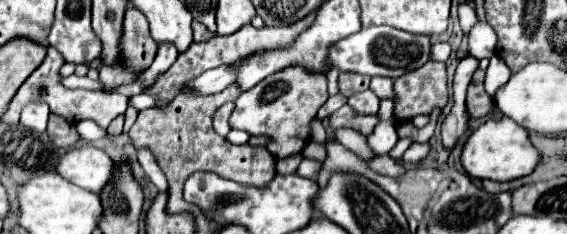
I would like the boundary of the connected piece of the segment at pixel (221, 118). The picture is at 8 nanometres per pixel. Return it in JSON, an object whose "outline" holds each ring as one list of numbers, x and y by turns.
{"outline":[[226,102,222,108,218,108,216,116,214,116,214,130,220,134,220,136,226,136,232,128,230,128,230,114,234,112,234,102]]}

